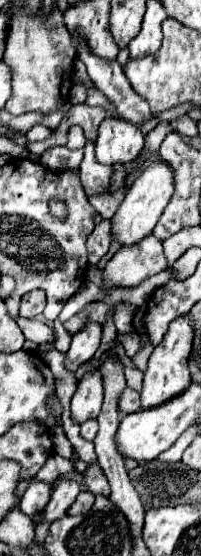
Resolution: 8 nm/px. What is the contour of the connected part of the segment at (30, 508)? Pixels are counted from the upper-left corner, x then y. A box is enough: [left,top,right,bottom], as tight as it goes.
[18,480,50,516]

